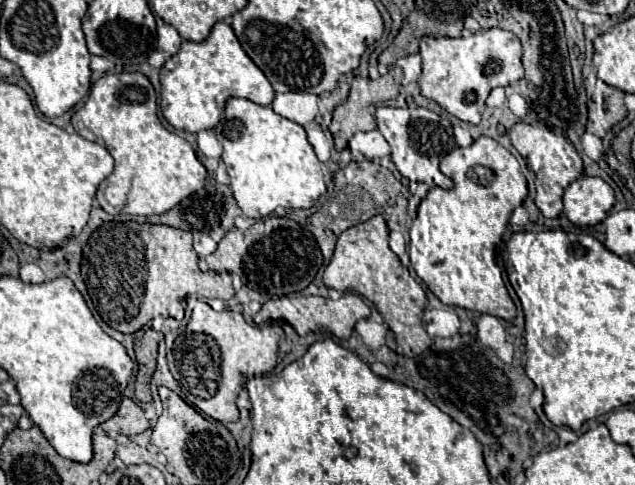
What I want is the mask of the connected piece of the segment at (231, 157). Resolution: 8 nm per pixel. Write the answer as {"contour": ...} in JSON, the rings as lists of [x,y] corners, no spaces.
{"contour":[[[229,99],[215,127],[215,135],[223,145],[223,161],[231,179],[233,197],[247,217],[261,219],[277,207],[311,209],[325,195],[321,163],[307,141],[305,129],[277,115],[271,107],[257,105],[249,99]]]}

